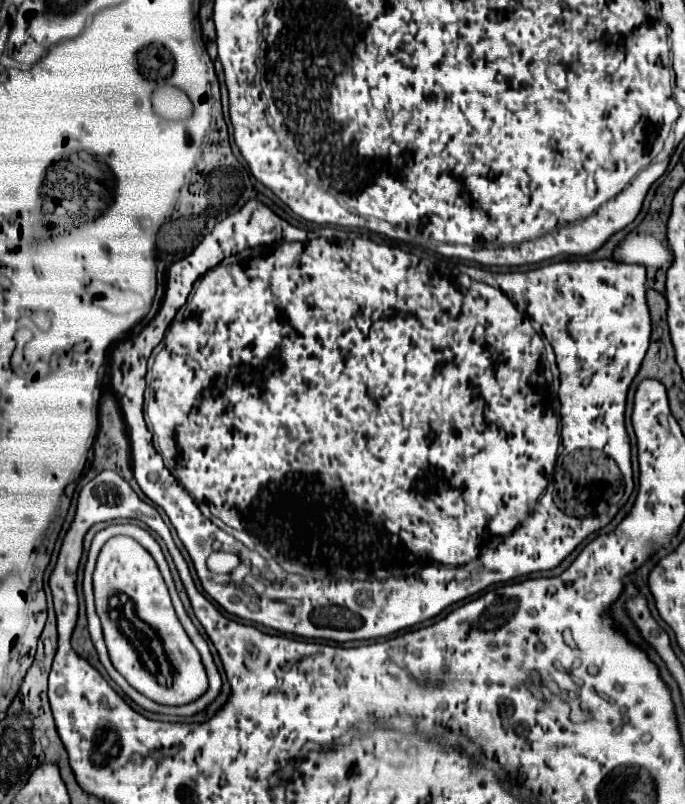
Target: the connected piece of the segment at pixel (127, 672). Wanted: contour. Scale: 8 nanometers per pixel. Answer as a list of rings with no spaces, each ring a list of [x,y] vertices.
[[[116,535],[100,549],[94,569],[94,599],[110,661],[136,691],[156,703],[182,705],[208,689],[200,653],[176,617],[156,561],[132,537]]]

